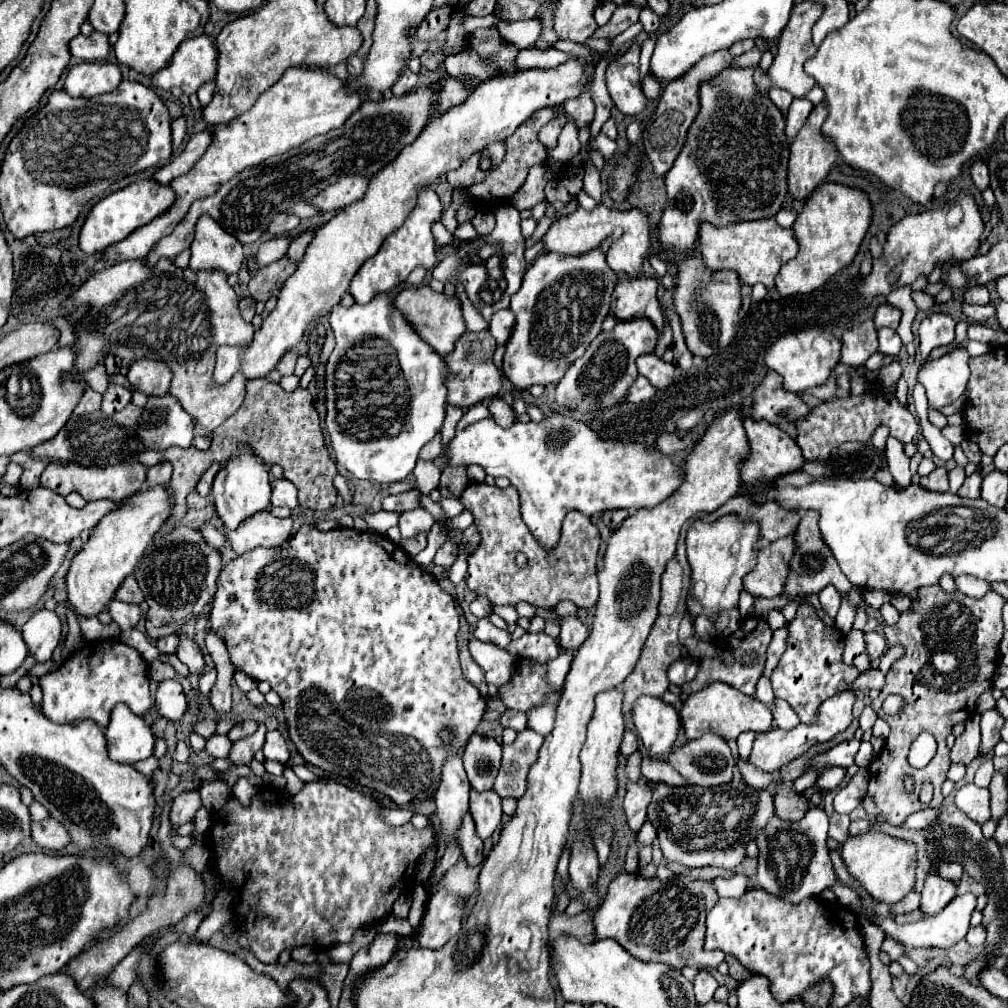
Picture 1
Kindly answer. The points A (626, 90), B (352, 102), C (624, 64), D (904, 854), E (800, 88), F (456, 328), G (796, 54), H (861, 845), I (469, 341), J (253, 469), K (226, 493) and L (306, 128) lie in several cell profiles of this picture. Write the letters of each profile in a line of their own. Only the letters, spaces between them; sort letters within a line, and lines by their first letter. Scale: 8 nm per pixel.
A C
B L
D H
E G
F
I
J K

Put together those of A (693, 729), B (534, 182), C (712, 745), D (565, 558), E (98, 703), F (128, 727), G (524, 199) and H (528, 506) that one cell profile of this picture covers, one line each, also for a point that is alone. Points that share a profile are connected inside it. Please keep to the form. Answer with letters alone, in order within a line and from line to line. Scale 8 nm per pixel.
A
B G
C
D
E
F
H

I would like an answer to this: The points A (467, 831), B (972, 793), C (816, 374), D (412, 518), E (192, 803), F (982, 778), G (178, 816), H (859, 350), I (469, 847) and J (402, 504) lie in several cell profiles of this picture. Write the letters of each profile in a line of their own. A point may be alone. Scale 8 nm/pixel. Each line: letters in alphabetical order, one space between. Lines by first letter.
A I
B
C
D
E G
F
H
J

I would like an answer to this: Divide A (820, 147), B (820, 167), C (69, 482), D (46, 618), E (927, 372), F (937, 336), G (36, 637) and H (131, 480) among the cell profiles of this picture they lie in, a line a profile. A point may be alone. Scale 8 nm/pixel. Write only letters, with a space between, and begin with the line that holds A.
A B
C H
D G
E
F

